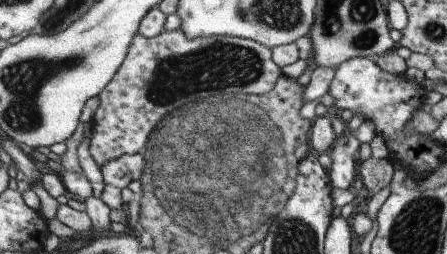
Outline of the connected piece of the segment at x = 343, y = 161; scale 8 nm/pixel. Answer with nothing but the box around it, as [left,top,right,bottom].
[329,131,360,190]

